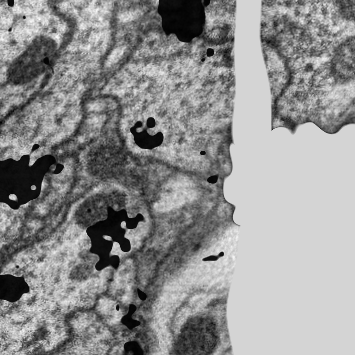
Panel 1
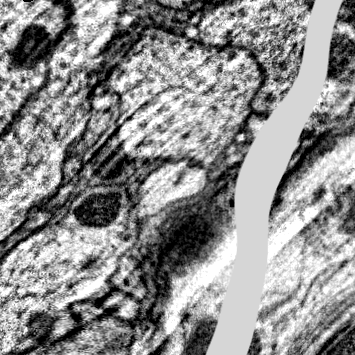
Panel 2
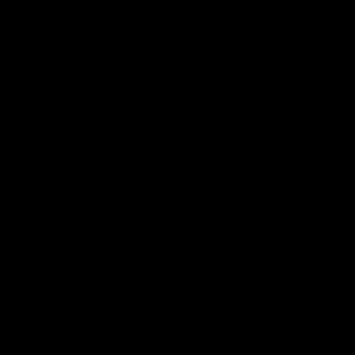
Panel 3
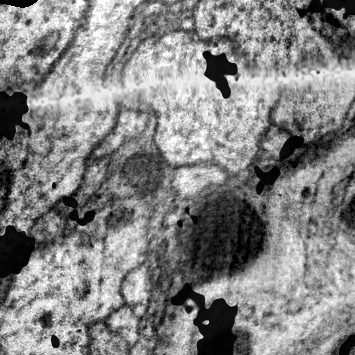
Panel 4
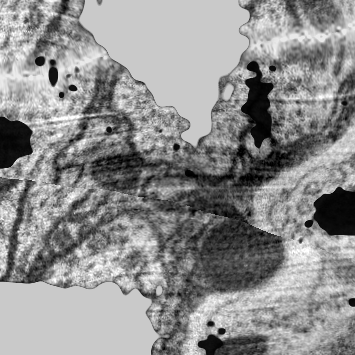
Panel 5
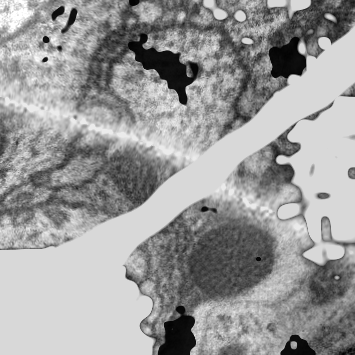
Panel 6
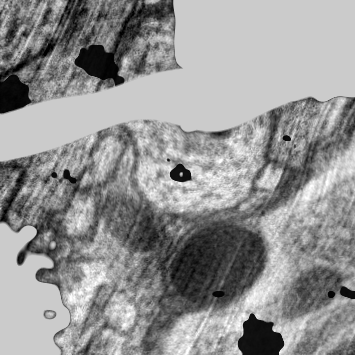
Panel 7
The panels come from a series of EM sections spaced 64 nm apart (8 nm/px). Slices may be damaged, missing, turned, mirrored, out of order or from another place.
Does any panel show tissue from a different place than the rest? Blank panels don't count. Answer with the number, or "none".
none

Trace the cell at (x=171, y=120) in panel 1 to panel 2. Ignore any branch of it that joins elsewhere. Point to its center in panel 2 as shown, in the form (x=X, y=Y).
(x=185, y=97)

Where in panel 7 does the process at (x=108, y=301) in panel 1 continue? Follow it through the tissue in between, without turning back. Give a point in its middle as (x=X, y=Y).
(x=108, y=347)

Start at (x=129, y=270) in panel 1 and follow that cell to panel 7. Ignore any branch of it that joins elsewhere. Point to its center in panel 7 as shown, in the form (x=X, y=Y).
(x=119, y=311)

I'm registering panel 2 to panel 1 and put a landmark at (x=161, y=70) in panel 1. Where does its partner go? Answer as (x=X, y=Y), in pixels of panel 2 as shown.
(x=163, y=67)

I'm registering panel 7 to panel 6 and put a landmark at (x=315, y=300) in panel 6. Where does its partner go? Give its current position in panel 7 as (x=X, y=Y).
(x=301, y=306)

